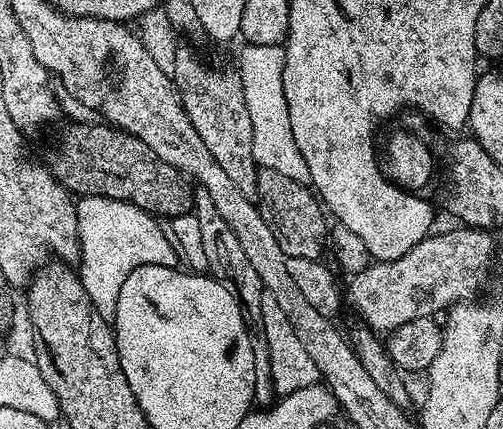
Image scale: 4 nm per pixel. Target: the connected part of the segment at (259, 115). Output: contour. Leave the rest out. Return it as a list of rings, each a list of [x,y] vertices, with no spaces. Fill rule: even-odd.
[[[269,43],[244,44],[242,48],[237,72],[241,91],[245,95],[245,107],[253,122],[253,159],[256,166],[259,169],[277,171],[277,175],[289,175],[296,179],[309,178],[309,167],[305,167],[301,147],[297,147],[297,139],[293,139],[293,126],[289,123],[289,103],[285,103],[283,76],[286,48]]]

